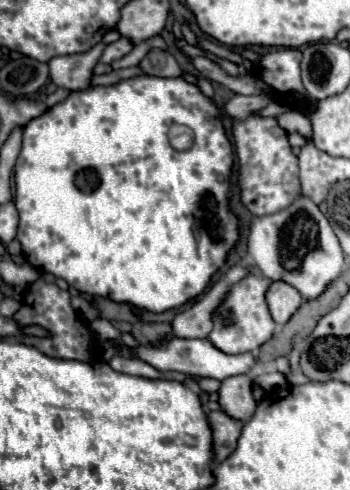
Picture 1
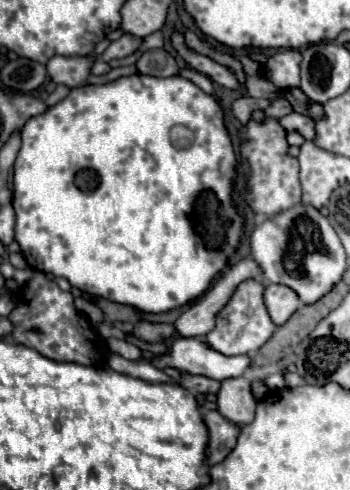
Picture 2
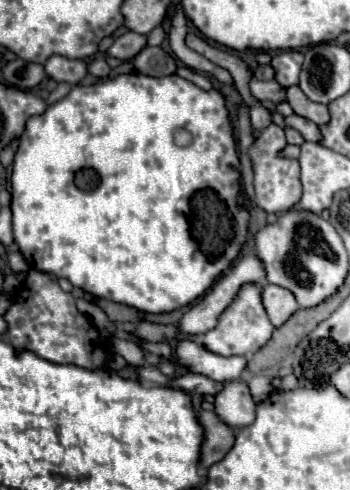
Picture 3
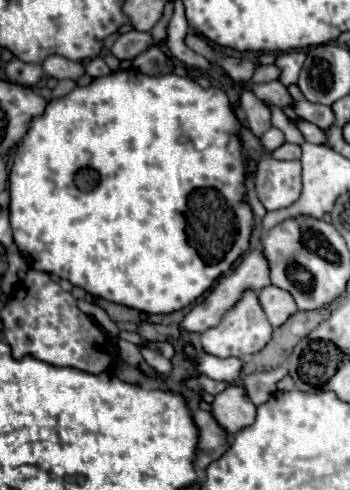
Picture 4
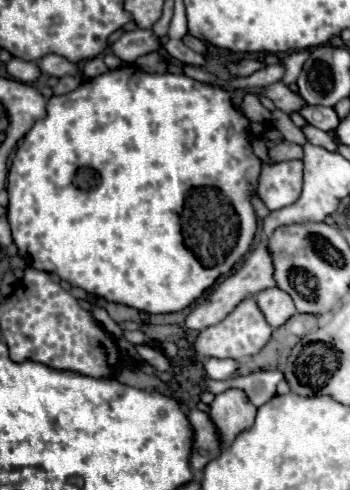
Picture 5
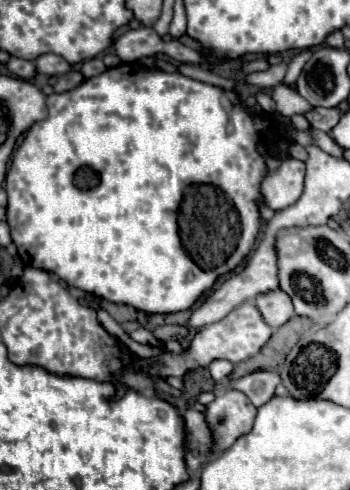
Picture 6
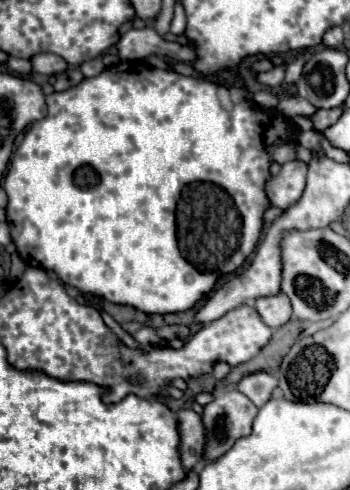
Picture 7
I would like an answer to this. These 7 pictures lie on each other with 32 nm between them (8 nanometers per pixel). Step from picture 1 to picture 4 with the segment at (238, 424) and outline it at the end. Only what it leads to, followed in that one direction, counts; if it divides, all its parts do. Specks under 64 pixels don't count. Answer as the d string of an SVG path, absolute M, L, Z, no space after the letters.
M198 410L194 412L194 422L200 428L200 442L198 442L198 452L196 452L196 468L208 468L212 460L218 460L230 446L230 438L216 424L216 418L210 412Z

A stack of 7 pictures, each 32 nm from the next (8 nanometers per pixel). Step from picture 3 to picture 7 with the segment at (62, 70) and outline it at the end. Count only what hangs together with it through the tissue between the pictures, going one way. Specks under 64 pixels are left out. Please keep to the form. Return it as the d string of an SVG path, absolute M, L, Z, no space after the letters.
M42 52L42 54L36 54L32 58L32 66L34 66L34 72L40 72L40 74L60 74L68 68L68 64L56 56L56 54L48 54L48 52Z

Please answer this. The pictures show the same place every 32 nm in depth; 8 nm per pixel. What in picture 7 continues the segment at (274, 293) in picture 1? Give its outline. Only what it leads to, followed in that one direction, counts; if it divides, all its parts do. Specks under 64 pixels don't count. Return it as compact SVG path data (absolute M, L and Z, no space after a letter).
M278 292L276 296L262 296L256 298L254 302L260 318L270 326L270 328L280 328L292 318L292 304L284 292Z

